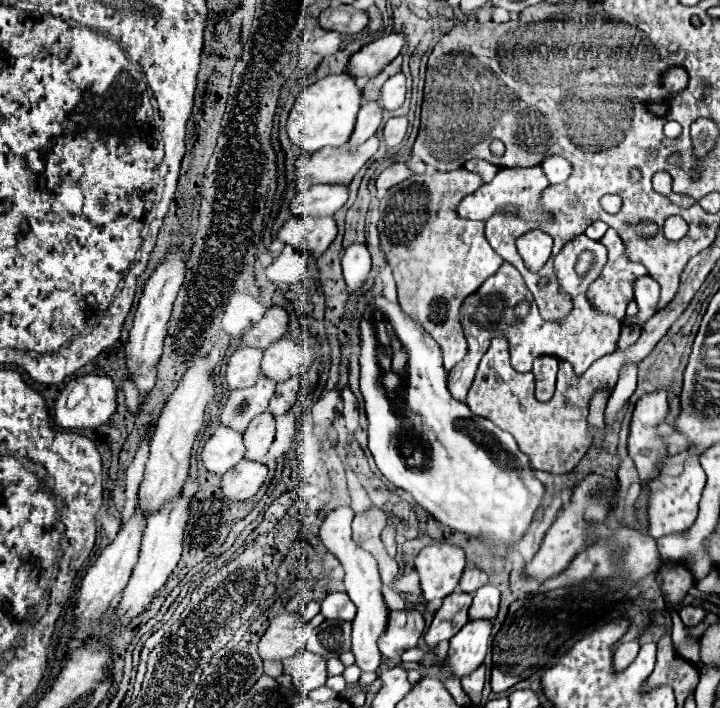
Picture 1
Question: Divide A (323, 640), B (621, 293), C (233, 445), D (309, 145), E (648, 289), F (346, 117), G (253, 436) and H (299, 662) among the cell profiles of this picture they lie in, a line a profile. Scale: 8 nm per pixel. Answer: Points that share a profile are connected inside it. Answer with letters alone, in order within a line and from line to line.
A
B
C
D F
E
G
H

